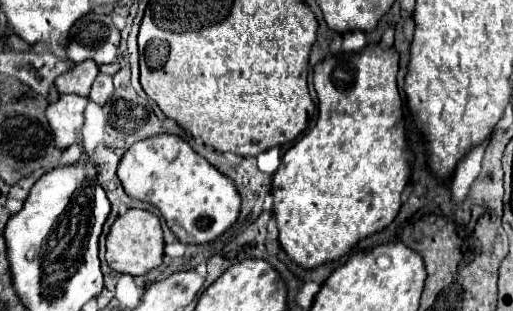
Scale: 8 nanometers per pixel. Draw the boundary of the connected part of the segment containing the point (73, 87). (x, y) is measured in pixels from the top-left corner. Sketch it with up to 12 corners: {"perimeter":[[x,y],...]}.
{"perimeter":[[95,60],[75,64],[55,80],[61,94],[89,96]]}

